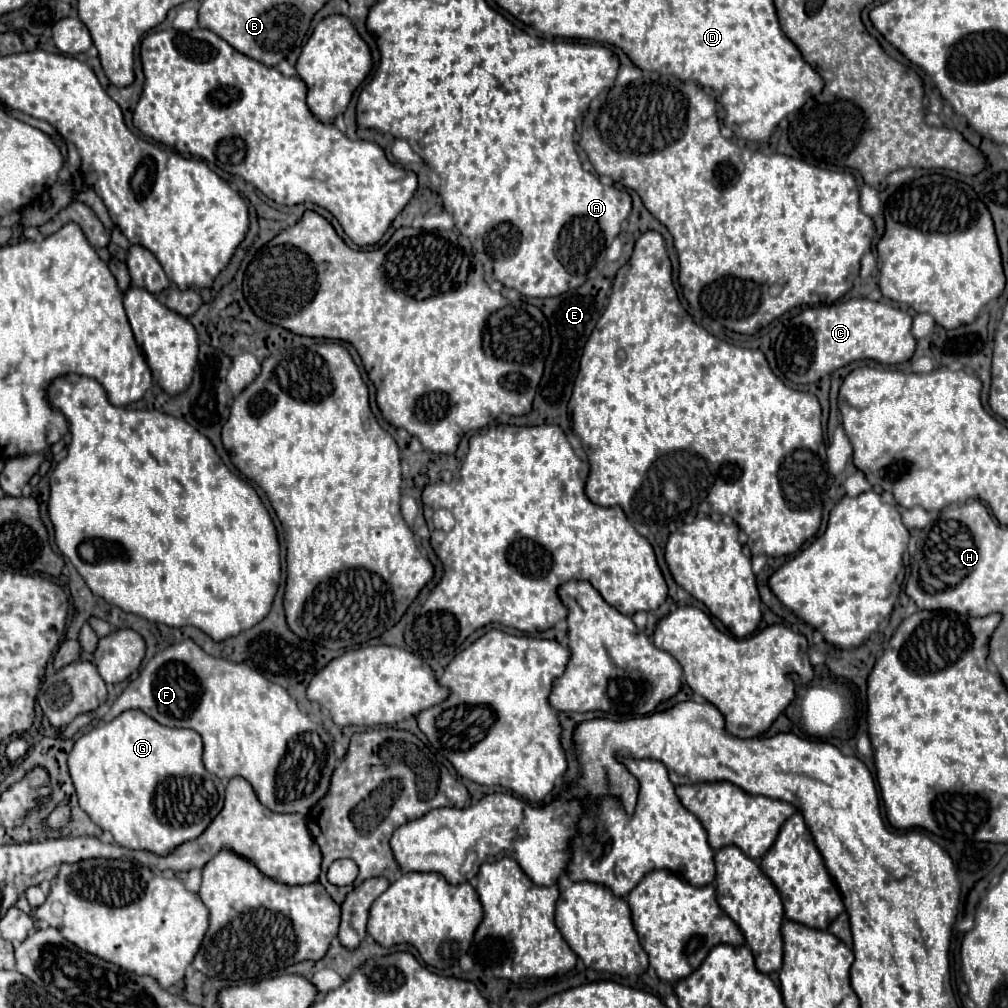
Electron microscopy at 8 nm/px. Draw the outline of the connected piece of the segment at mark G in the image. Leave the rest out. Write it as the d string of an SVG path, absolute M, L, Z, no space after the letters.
M126 710L120 716L116 716L112 722L98 724L90 732L82 734L74 742L72 752L68 754L68 770L70 770L70 778L72 778L72 784L74 784L74 790L76 790L78 804L90 816L90 820L96 826L100 826L102 830L110 832L112 838L120 846L136 848L136 850L150 850L150 852L160 854L160 856L168 854L170 850L174 850L174 846L178 846L182 842L188 842L188 840L198 838L204 832L204 828L212 822L212 818L222 810L222 804L224 804L224 784L222 784L222 780L218 776L210 774L204 768L204 764L202 764L202 738L200 738L200 734L194 732L194 730L188 730L188 728L168 728L168 726L162 726L162 724L154 722L150 716L142 714L142 710Z

